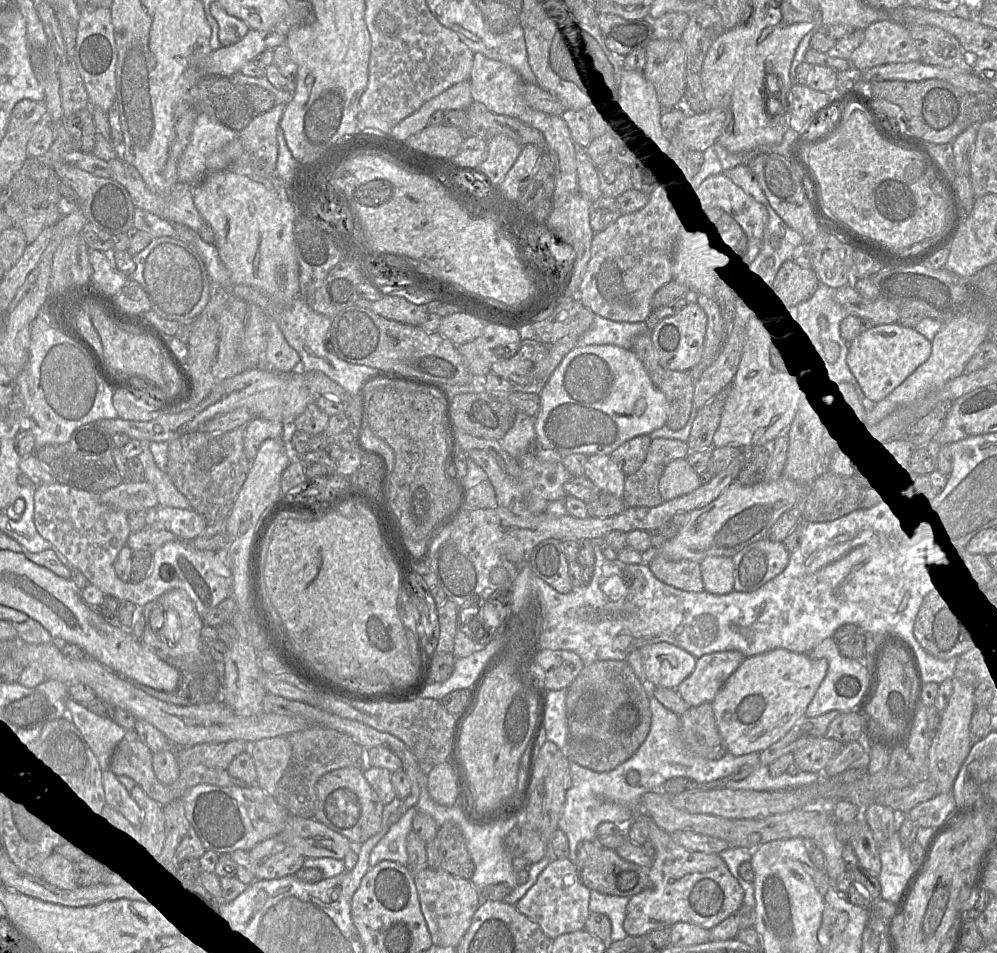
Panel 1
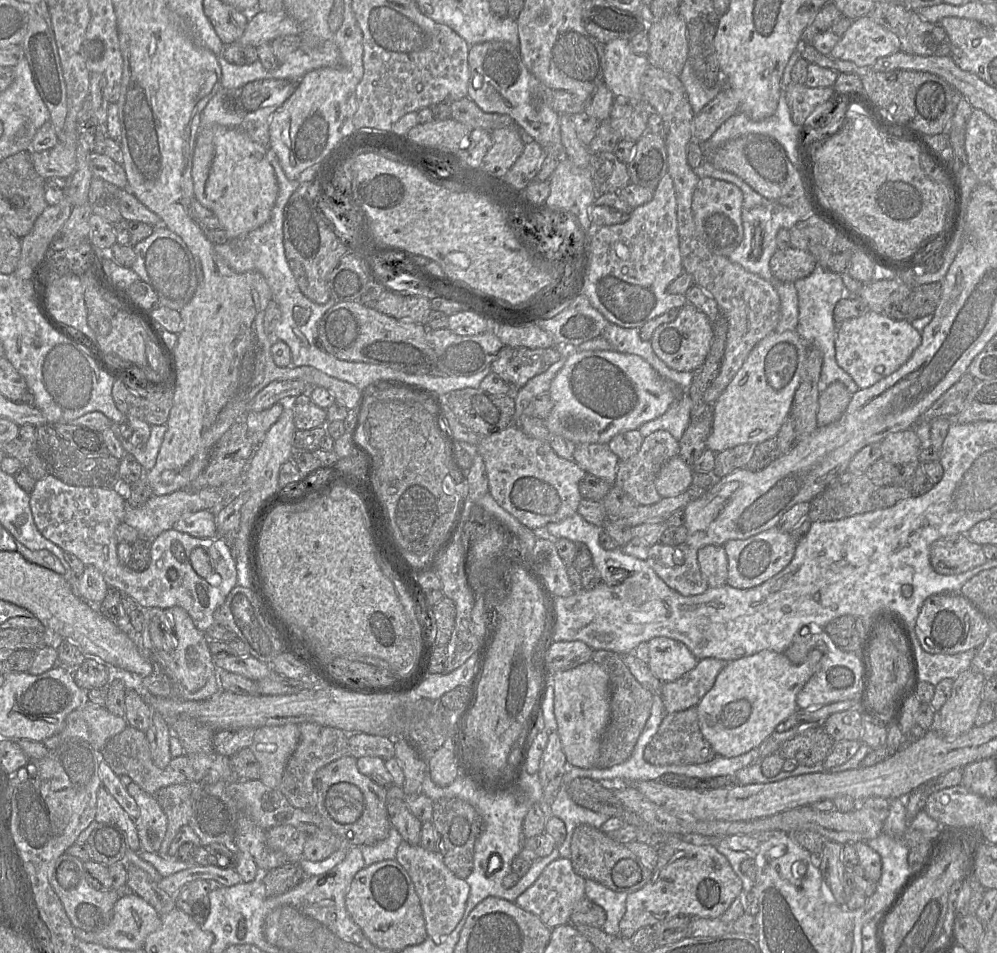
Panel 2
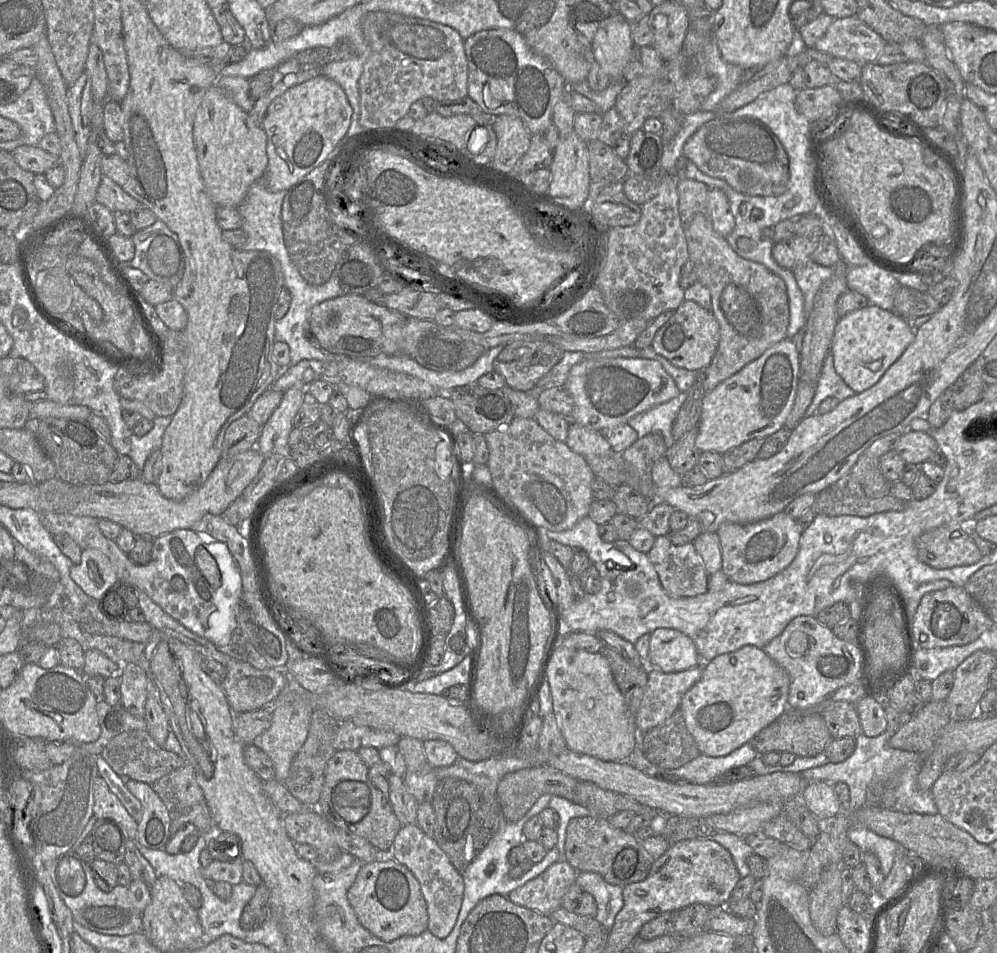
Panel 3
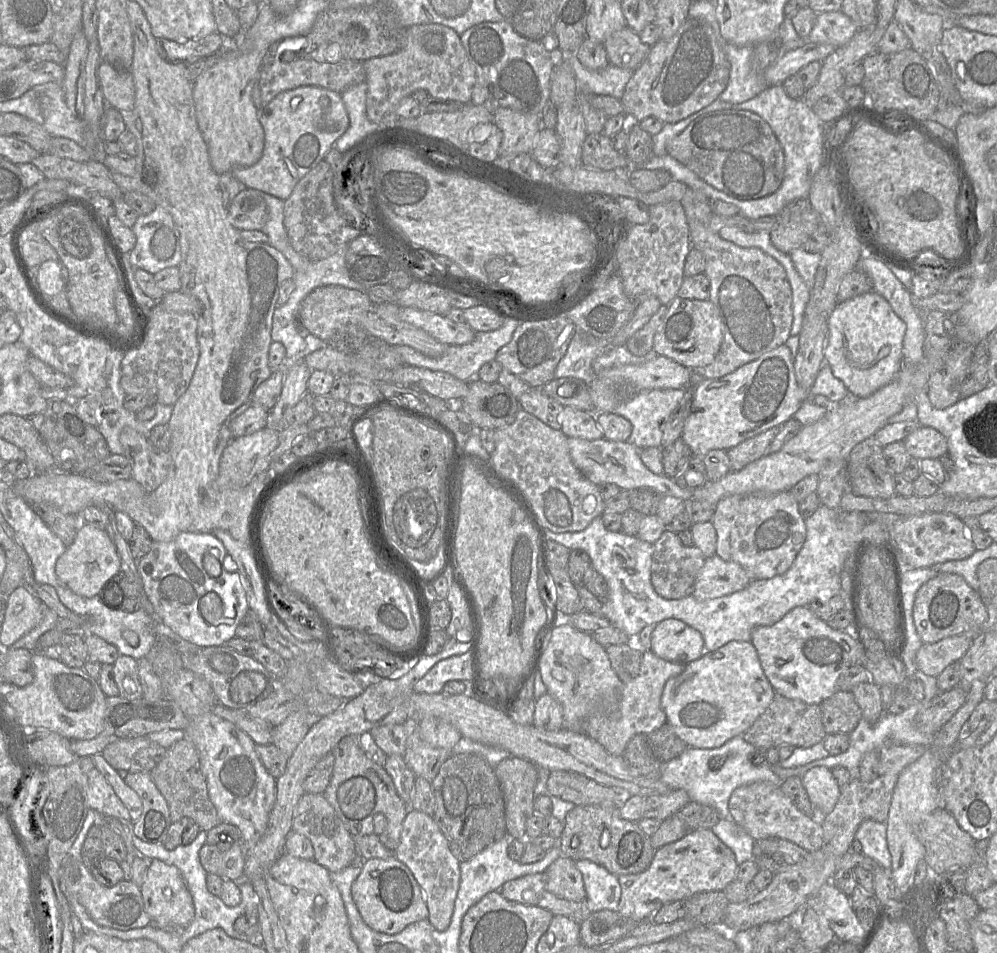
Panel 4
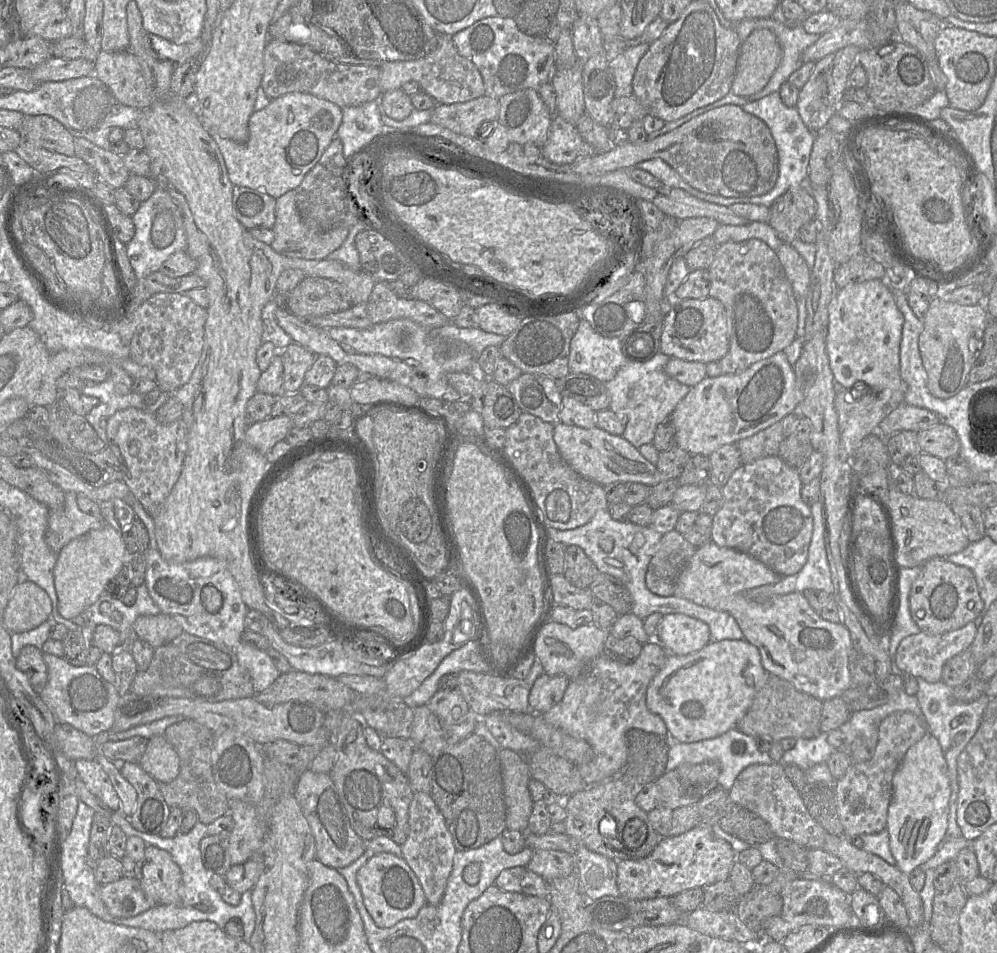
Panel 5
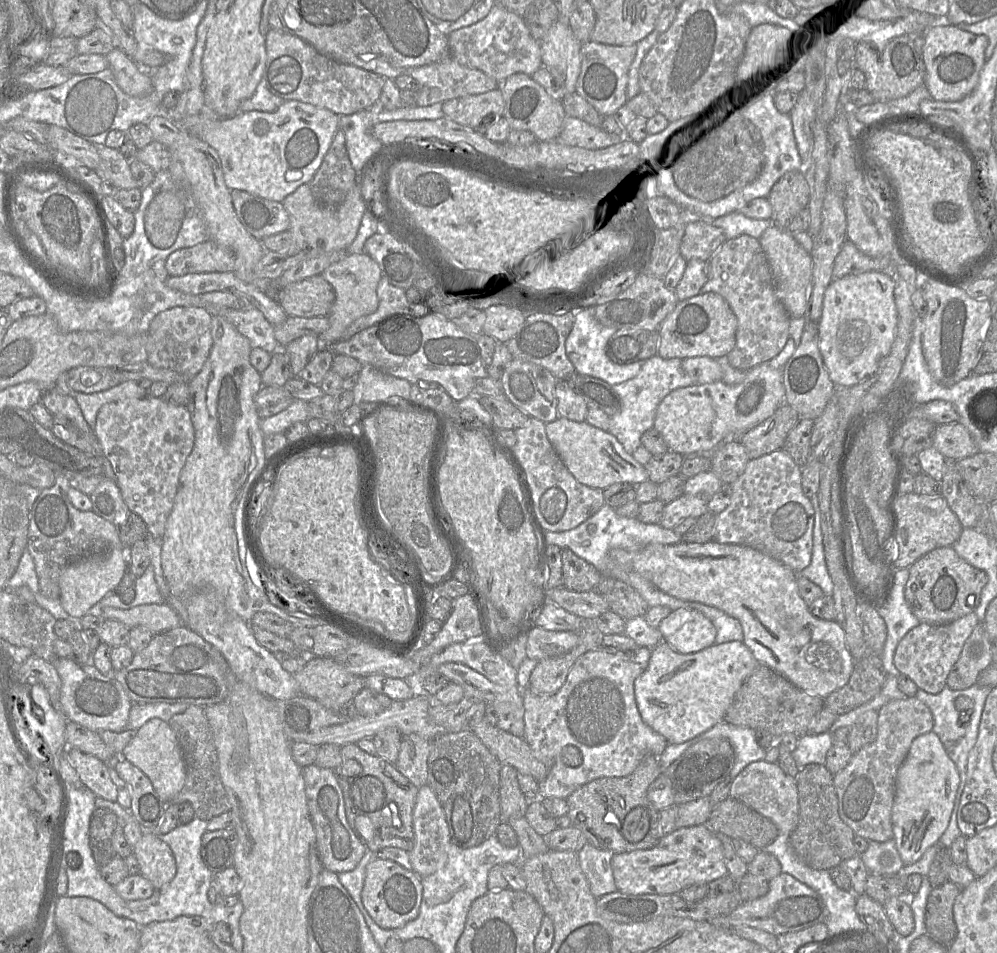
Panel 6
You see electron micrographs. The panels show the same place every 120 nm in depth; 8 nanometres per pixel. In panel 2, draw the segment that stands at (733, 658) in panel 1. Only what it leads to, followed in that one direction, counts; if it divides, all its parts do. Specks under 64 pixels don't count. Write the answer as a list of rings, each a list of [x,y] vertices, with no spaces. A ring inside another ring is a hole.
[[[709,657],[699,659],[697,665],[679,679],[662,684],[660,696],[667,714],[696,707],[713,687],[716,677],[727,661]]]

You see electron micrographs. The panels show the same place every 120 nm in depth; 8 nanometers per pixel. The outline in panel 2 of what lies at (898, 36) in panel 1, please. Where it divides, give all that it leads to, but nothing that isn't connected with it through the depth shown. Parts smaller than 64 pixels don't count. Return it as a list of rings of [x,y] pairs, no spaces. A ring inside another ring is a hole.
[[[869,16],[852,21],[830,56],[850,61],[860,70],[870,69],[880,58],[901,51],[897,36]]]

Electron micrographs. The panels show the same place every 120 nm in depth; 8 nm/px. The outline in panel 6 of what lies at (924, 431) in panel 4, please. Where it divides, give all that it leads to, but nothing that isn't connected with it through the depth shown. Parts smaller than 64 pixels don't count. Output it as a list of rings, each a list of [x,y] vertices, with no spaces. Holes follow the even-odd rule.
[[[960,422],[937,425],[932,447],[946,459],[960,460],[978,452],[970,433]]]

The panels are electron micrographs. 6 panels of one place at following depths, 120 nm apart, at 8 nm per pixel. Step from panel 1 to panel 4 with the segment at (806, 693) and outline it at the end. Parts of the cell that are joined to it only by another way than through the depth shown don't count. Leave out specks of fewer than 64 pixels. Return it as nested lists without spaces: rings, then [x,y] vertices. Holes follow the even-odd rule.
[[[731,641],[688,663],[681,674],[669,679],[664,687],[661,706],[667,723],[688,747],[718,748],[735,736],[743,735],[767,709],[776,692],[766,677],[757,651],[751,642]]]

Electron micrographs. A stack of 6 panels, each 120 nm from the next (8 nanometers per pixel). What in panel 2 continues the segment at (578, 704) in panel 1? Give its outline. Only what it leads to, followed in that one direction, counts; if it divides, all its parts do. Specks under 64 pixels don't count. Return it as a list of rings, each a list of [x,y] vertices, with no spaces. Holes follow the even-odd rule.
[[[596,650],[593,652],[591,660],[599,664],[610,678],[610,721],[601,740],[596,766],[609,768],[623,763],[632,754],[651,714],[653,693],[636,680],[620,654],[608,650]]]

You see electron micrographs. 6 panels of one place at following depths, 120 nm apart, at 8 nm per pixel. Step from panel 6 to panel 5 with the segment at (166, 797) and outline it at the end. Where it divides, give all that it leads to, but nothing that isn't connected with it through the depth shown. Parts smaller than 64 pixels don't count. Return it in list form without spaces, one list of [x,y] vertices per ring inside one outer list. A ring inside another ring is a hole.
[[[164,735],[148,739],[138,764],[158,783],[169,783],[179,774],[179,757]]]

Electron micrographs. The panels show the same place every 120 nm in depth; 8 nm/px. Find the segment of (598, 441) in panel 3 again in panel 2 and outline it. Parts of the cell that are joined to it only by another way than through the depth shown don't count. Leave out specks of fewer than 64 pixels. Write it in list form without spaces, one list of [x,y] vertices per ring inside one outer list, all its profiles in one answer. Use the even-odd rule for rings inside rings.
[[[584,443],[576,445],[573,460],[587,474],[614,485],[620,459],[607,444]]]

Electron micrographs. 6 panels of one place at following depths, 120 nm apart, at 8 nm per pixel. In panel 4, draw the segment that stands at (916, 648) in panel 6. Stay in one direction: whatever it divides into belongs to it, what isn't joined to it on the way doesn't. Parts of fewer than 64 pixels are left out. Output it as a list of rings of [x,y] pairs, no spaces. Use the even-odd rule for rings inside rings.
[[[956,635],[932,644],[923,644],[916,654],[918,670],[937,677],[948,665],[960,661],[969,649],[973,637]]]

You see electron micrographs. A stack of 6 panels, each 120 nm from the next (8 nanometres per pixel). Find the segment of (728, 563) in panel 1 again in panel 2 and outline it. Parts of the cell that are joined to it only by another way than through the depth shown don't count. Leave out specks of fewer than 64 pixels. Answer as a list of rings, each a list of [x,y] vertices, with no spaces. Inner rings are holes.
[[[706,545],[697,550],[702,575],[709,587],[725,585],[728,577],[727,554],[723,545]]]

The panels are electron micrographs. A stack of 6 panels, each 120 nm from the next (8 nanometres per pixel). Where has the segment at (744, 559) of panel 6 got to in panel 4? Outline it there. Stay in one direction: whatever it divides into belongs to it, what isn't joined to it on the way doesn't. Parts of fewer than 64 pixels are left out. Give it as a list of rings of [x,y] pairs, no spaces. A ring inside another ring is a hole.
[[[715,554],[706,558],[692,595],[699,601],[715,599],[740,591],[750,583],[751,579],[742,566],[724,561]],[[808,606],[793,608],[771,626],[755,627],[751,632],[751,643],[777,694],[817,705],[837,691],[836,682],[845,671],[861,664],[865,650],[852,630],[830,628]]]

